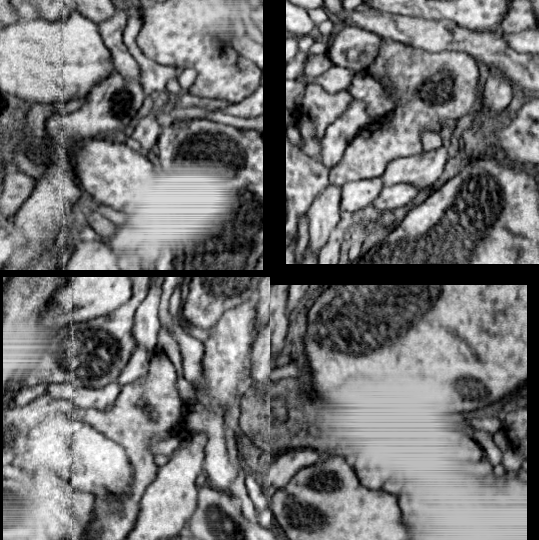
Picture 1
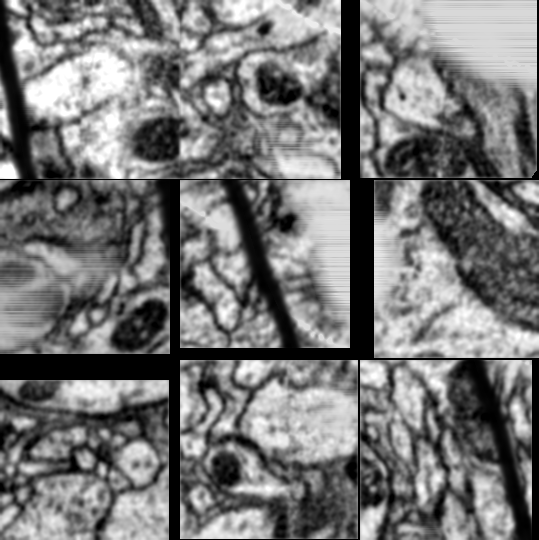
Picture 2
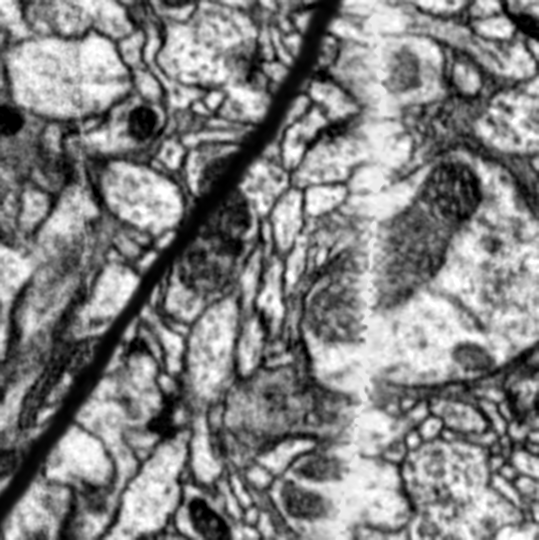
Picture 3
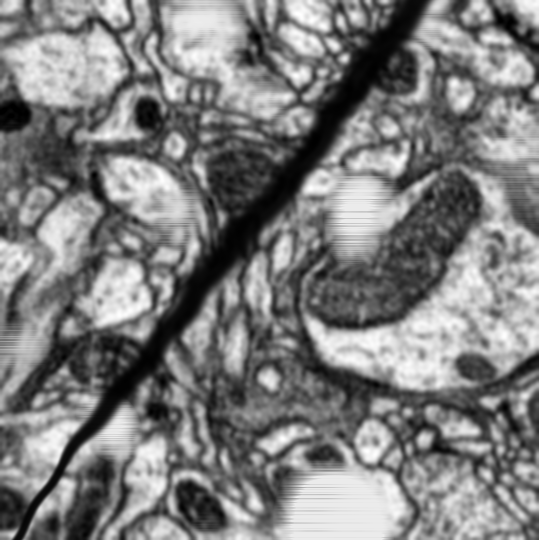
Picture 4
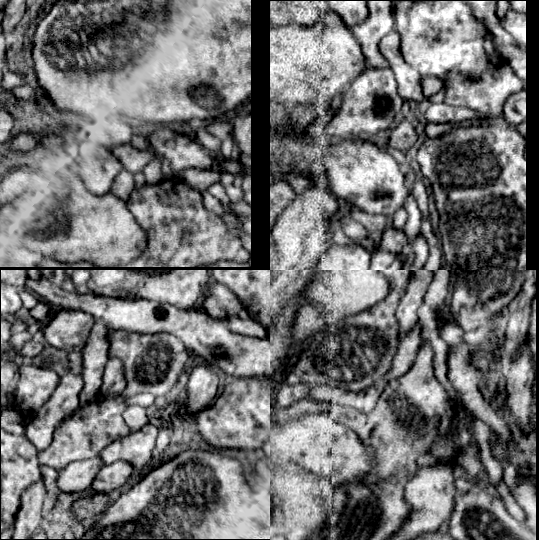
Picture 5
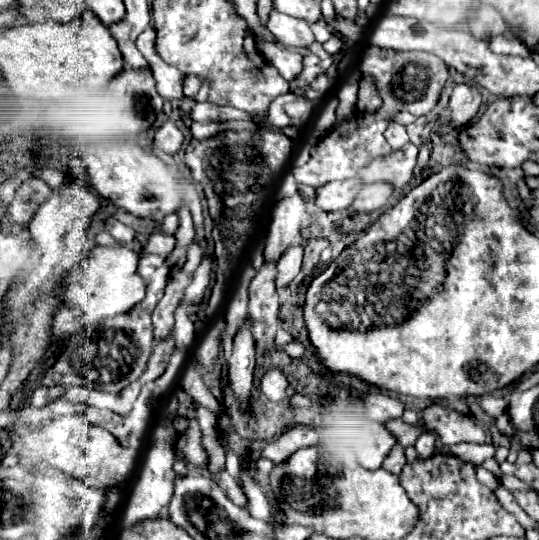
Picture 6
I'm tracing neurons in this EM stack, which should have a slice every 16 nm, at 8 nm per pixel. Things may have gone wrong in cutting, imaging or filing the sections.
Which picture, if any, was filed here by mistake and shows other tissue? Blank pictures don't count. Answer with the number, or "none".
none

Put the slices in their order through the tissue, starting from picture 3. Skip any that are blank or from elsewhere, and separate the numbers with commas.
3, 1, 2, 4, 6, 5

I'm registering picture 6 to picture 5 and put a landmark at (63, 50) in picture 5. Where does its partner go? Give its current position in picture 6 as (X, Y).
(338, 309)

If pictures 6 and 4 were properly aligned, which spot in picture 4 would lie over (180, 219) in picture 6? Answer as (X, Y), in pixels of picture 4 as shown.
(188, 229)

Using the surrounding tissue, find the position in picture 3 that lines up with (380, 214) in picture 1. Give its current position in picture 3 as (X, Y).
(349, 221)

